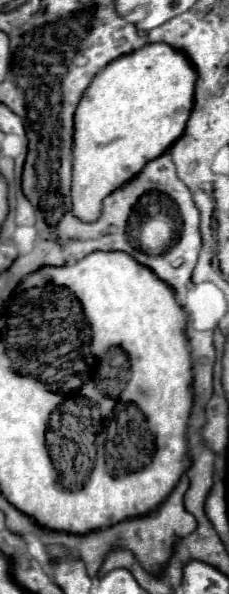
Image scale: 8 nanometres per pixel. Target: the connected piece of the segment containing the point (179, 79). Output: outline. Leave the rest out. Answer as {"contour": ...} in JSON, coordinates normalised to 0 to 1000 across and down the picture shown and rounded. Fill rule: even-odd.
{"contour":[[[721,71],[633,74],[624,81],[572,91],[520,94],[406,131],[328,189],[328,226],[319,226],[328,273],[319,273],[310,337],[319,337],[319,360],[345,370],[371,374],[424,370],[424,364],[441,364],[450,333],[476,323],[511,320],[555,303],[572,303],[581,296],[598,296],[598,290],[616,290],[616,283],[651,269],[738,253],[747,242],[799,226],[843,182],[852,135],[860,121],[834,111],[817,91]]]}

